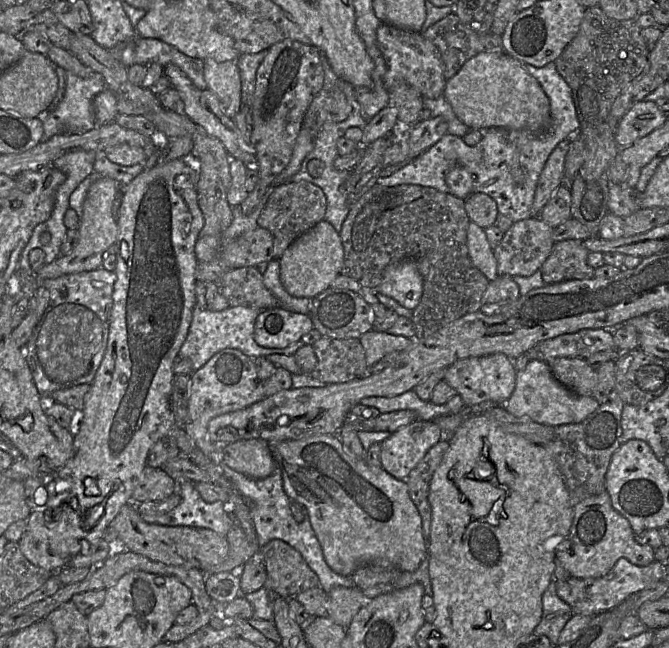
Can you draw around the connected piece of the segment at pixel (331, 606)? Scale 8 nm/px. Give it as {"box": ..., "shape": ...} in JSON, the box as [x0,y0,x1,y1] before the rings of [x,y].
{"box":[327,587,368,630],"shape":[[[333,587],[327,592],[328,617],[347,630],[353,618],[368,600],[358,587]]]}

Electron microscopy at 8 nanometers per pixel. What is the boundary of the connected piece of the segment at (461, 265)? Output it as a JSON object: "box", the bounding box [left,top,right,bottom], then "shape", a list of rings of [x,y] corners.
{"box":[340,183,489,340],"shape":[[[376,183],[351,205],[343,222],[340,237],[344,260],[340,275],[355,279],[363,287],[375,289],[391,263],[414,259],[423,277],[423,294],[418,306],[413,310],[414,340],[425,339],[464,315],[480,311],[481,299],[489,280],[473,265],[469,257],[467,232],[470,222],[465,210],[465,200],[451,193],[414,184],[386,187]]]}

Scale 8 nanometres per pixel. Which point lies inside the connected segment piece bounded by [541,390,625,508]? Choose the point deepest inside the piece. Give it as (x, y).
(582, 452)

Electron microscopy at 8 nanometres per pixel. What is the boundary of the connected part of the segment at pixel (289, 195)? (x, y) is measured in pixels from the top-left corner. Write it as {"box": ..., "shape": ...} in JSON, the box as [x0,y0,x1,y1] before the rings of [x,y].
{"box":[258,181,327,259],"shape":[[[287,181],[278,185],[258,218],[258,226],[267,229],[274,239],[275,259],[302,234],[325,219],[327,199],[323,190],[308,181]]]}

